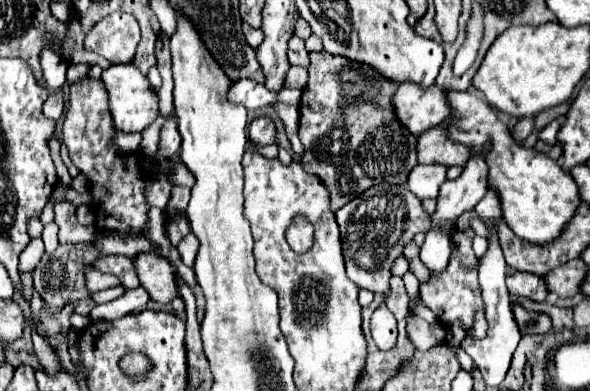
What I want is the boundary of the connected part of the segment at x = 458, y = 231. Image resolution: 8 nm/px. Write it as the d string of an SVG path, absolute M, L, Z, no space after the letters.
M468 211L460 217L460 221L456 223L454 229L454 247L452 247L452 257L448 261L448 269L444 269L444 273L440 273L440 277L432 277L428 283L422 285L422 298L425 305L428 305L438 321L442 325L450 325L456 319L460 319L464 323L464 329L468 329L474 321L474 311L476 309L484 309L482 305L482 297L480 297L480 287L478 287L478 263L476 263L476 255L472 251L472 237L474 231L470 229L468 221L474 217L474 211Z

